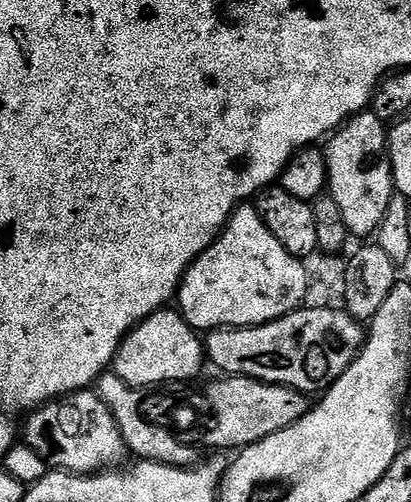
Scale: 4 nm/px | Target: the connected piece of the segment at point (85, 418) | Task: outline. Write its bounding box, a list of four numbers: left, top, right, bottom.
[22,389,130,474]

